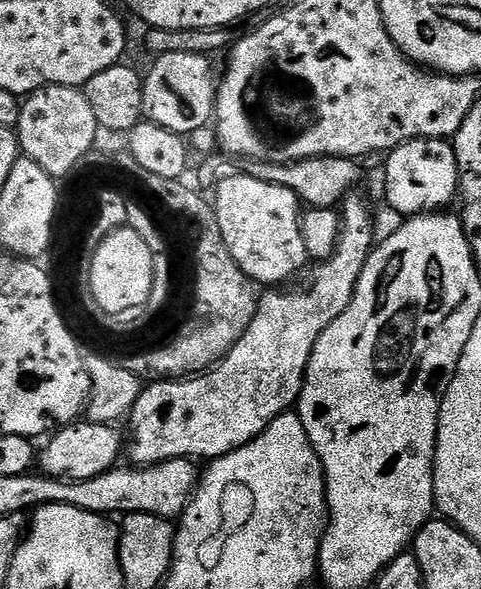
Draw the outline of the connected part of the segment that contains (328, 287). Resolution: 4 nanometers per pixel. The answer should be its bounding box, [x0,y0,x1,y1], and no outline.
[125,196,377,466]

